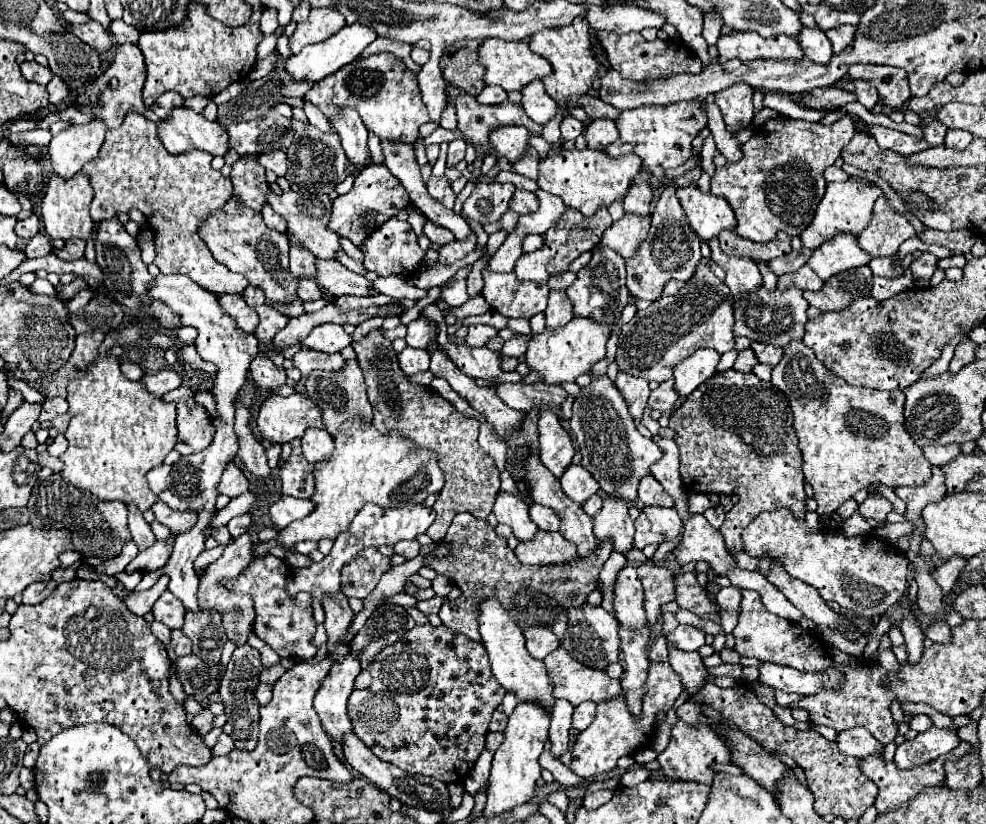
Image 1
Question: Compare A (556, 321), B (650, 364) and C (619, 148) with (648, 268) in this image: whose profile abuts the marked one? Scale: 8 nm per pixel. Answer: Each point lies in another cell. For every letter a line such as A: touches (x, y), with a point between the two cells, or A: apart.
A: apart
B: touches (695, 269)
C: apart

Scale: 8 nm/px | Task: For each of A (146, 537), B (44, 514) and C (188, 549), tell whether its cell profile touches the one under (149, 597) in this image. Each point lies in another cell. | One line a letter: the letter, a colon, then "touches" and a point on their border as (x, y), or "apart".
A: apart
B: apart
C: touches (156, 582)

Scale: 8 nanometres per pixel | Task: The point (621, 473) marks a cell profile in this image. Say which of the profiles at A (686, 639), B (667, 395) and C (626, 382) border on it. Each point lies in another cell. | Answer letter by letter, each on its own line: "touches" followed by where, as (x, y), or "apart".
A: apart
B: apart
C: touches (625, 402)

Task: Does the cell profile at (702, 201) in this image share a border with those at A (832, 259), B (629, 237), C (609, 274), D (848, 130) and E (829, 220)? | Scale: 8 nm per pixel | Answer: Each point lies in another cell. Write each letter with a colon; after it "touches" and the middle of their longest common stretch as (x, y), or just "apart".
A: apart
B: apart
C: apart
D: touches (730, 207)
E: apart

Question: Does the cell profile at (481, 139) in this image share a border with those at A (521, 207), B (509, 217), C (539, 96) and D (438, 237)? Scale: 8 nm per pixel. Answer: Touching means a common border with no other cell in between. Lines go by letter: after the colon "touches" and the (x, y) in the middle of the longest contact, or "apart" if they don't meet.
A: apart
B: apart
C: touches (530, 117)
D: apart

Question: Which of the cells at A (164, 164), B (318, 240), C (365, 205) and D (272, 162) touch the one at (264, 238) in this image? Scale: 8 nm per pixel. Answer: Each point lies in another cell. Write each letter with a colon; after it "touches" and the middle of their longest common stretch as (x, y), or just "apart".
A: touches (212, 252)
B: touches (287, 238)
C: apart
D: apart

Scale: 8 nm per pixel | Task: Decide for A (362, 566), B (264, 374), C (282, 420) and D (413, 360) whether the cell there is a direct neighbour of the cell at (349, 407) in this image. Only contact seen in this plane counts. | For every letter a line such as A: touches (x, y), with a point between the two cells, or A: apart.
A: apart
B: apart
C: touches (317, 406)
D: apart

